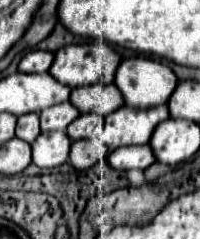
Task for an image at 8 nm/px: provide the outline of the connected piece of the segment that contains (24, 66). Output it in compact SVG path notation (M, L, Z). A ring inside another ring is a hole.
M32 50L32 52L28 52L28 54L20 60L18 70L20 70L20 72L48 72L52 60L54 60L54 54L52 54L52 52Z

